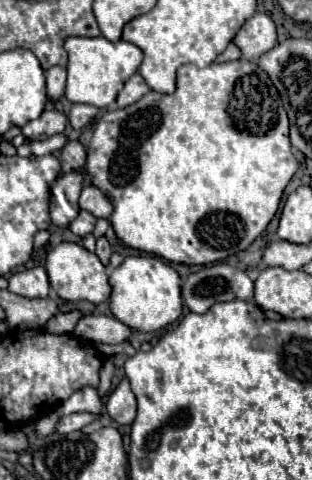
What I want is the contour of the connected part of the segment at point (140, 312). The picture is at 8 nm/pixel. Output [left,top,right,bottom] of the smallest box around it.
[110,256,182,332]

